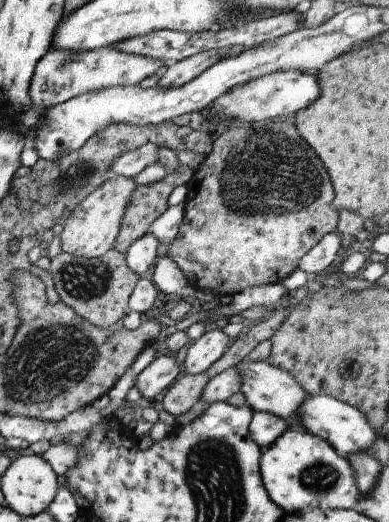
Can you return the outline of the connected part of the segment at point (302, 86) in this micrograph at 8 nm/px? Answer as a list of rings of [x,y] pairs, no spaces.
[[[279,70],[256,80],[236,85],[219,96],[209,108],[213,122],[245,120],[248,122],[267,121],[270,118],[288,117],[299,110],[308,108],[321,96],[318,76],[301,70]]]

